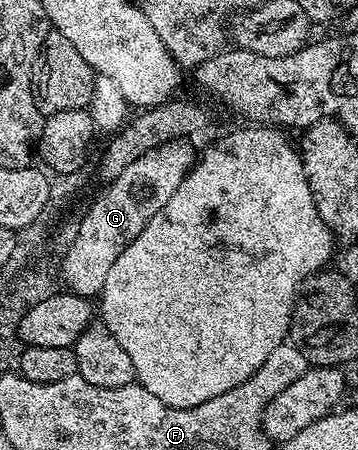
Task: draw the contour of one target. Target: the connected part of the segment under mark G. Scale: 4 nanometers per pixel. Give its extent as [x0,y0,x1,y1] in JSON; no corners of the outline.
[66,139,197,293]

